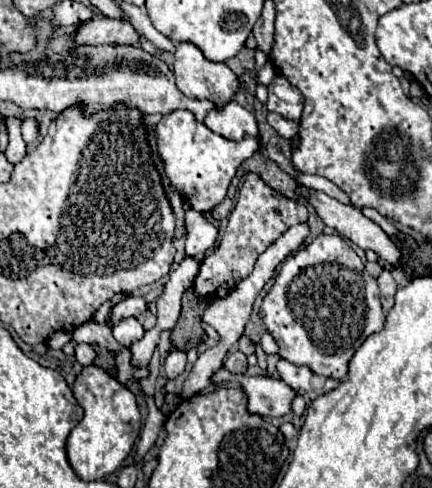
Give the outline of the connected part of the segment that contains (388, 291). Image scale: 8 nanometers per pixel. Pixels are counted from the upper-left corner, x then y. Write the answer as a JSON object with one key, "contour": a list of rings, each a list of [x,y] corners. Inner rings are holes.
{"contour":[[[383,269],[383,273],[377,277],[377,283],[379,283],[379,289],[381,289],[381,303],[383,303],[383,311],[387,313],[387,311],[393,307],[393,297],[395,297],[397,285],[395,285],[393,275],[391,275],[387,269]]]}

